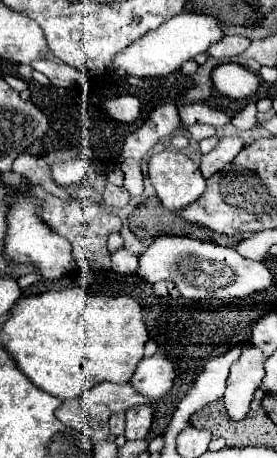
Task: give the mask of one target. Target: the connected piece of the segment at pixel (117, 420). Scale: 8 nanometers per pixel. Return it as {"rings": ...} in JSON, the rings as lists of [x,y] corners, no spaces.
{"rings":[[[114,413],[108,421],[112,435],[124,435],[124,413]]]}

